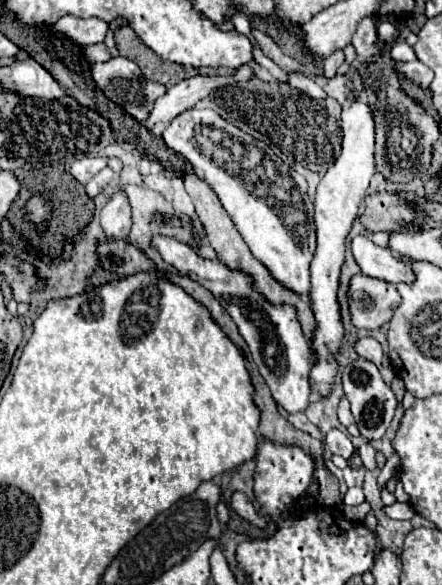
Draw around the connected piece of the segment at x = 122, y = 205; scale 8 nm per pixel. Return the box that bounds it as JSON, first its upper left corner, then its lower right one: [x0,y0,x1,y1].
[102,192,130,238]

